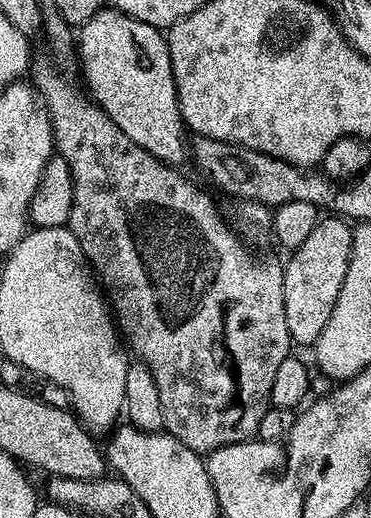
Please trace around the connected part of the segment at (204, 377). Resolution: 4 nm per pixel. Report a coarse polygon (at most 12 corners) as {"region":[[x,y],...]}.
{"region":[[32,63],[68,228],[165,430],[248,442],[283,266]]}

